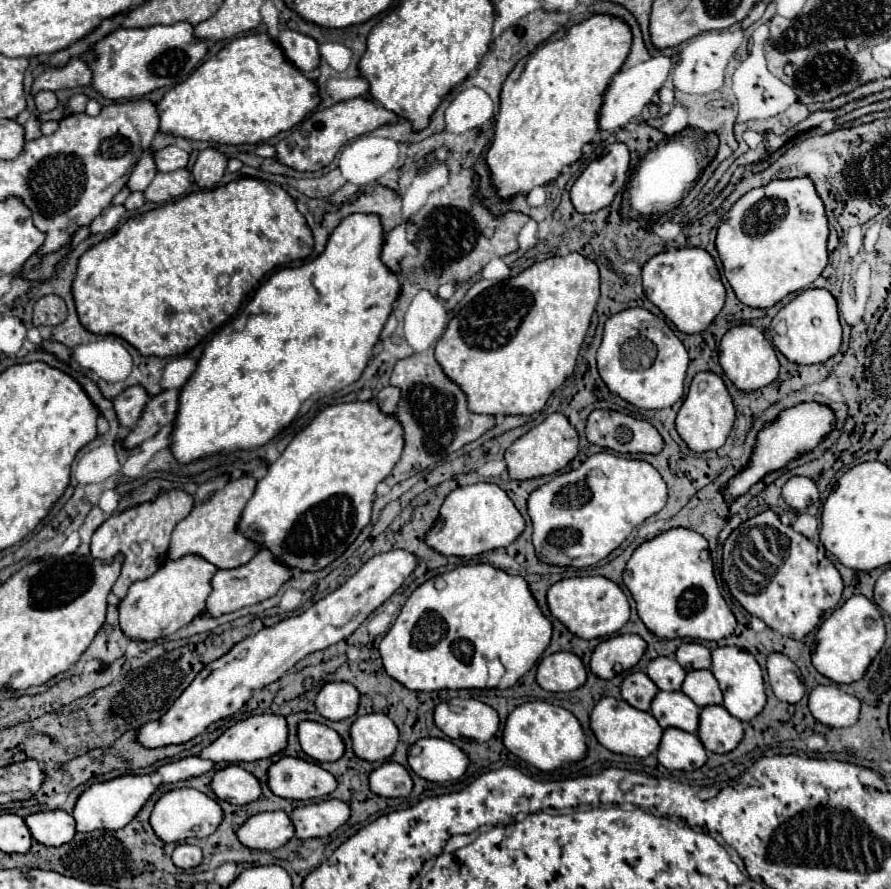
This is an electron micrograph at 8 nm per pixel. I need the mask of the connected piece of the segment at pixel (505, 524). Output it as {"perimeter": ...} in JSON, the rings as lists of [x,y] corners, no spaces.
{"perimeter":[[[475,483],[475,485],[455,489],[445,499],[439,515],[441,519],[429,531],[427,543],[439,553],[455,555],[455,557],[473,557],[483,551],[507,547],[525,529],[525,519],[517,511],[515,503],[499,485],[493,483]]]}

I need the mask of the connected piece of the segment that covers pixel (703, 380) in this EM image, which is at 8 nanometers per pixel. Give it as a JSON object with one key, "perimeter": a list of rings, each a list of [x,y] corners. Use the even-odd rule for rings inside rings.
{"perimeter":[[[697,373],[693,377],[689,393],[677,413],[675,429],[677,429],[679,437],[695,453],[713,451],[725,443],[725,439],[733,427],[733,421],[735,421],[735,407],[733,407],[733,401],[727,393],[723,379],[715,373]]]}

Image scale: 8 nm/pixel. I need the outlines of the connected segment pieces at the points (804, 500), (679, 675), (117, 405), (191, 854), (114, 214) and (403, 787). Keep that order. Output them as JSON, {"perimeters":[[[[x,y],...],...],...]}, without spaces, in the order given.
{"perimeters":[[[[791,477],[785,485],[783,485],[783,499],[789,507],[803,511],[809,505],[813,505],[815,501],[819,501],[819,491],[815,487],[815,483],[807,477]]],[[[657,657],[647,665],[647,675],[661,691],[679,691],[687,671],[671,657]]],[[[139,385],[127,387],[123,393],[113,397],[113,409],[117,413],[119,425],[133,429],[135,423],[139,421],[139,415],[141,415],[141,411],[143,411],[147,401],[149,401],[149,395]]],[[[181,843],[175,847],[173,851],[173,863],[181,869],[191,869],[197,867],[203,861],[203,853],[199,847],[189,845],[189,843]]],[[[115,205],[107,207],[107,211],[103,211],[103,215],[99,215],[99,219],[95,219],[95,221],[89,225],[91,235],[97,235],[97,233],[105,235],[105,233],[113,231],[113,229],[117,227],[117,223],[121,221],[123,215],[125,215],[125,207],[123,207],[123,205],[119,205],[119,207],[115,207]]],[[[387,761],[371,773],[369,785],[381,797],[407,797],[413,789],[413,779],[403,765]]]]}

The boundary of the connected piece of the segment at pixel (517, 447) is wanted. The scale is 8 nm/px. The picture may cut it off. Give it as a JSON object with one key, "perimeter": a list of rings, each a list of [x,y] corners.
{"perimeter":[[[551,413],[541,425],[527,431],[507,449],[505,463],[509,469],[509,477],[511,479],[533,479],[533,477],[557,473],[577,455],[577,449],[579,449],[579,435],[575,427],[571,427],[571,423],[567,421],[563,413]]]}

